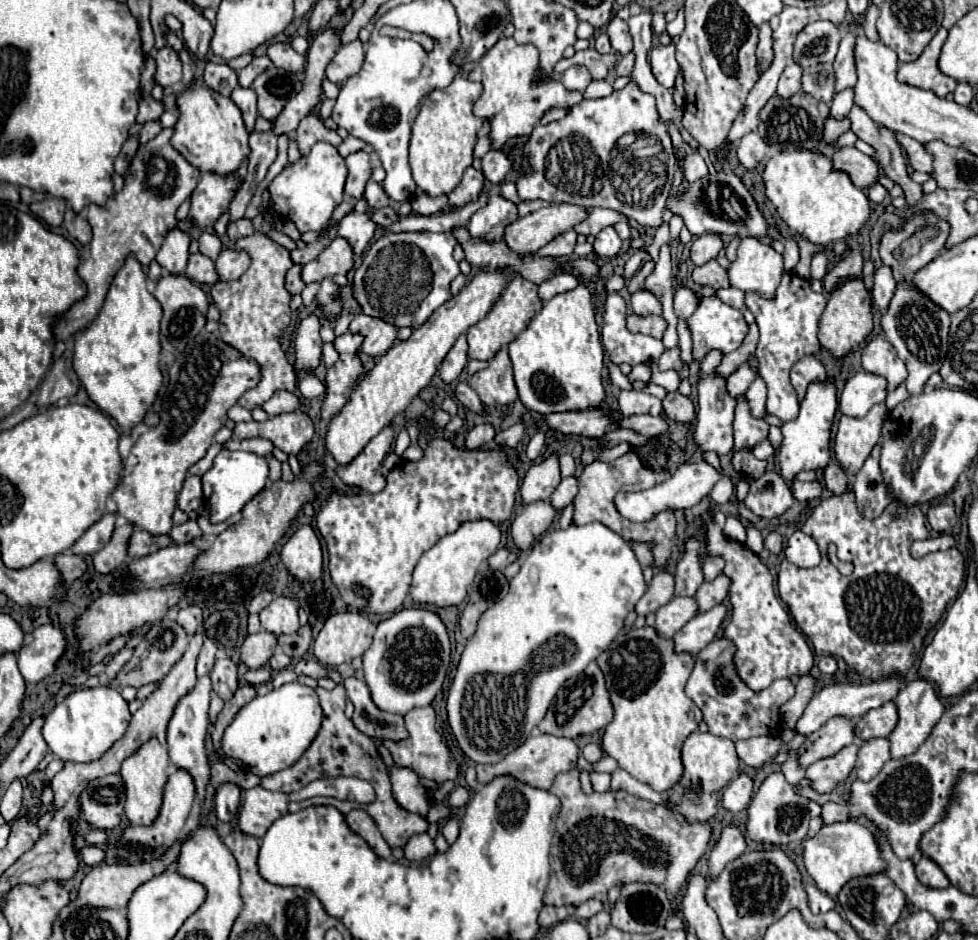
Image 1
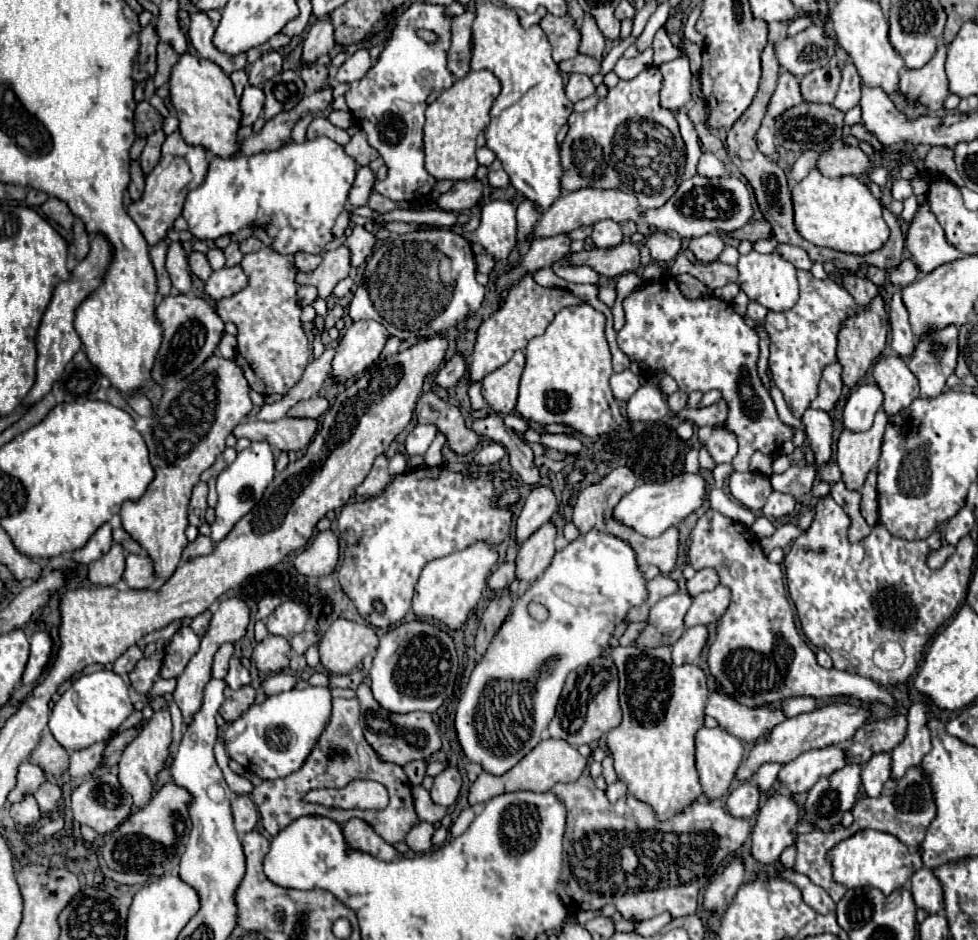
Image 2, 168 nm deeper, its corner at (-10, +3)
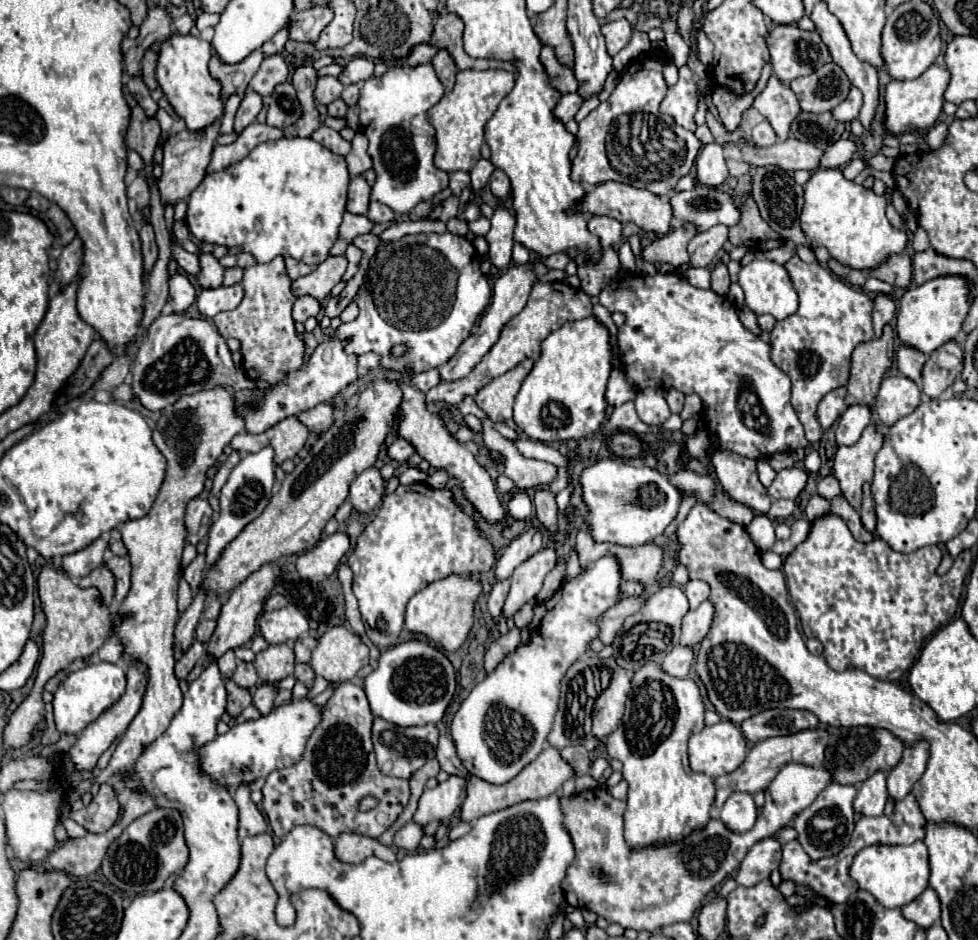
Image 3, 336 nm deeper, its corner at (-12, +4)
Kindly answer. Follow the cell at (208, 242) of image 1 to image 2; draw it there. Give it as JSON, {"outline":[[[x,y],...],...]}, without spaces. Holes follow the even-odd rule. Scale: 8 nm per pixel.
{"outline":[[[213,247],[213,249],[207,251],[207,261],[209,261],[209,265],[211,265],[213,271],[225,267],[225,255],[223,255],[223,251],[217,249],[217,247]]]}

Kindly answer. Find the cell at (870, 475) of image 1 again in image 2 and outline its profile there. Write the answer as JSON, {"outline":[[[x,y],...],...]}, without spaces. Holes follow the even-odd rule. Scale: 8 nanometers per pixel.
{"outline":[[[871,471],[865,479],[865,485],[861,489],[861,515],[867,521],[869,527],[873,527],[879,521],[877,513],[877,473]]]}

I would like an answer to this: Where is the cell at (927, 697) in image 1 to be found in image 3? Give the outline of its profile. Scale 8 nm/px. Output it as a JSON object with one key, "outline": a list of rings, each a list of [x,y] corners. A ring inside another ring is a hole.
{"outline":[[[925,740],[915,742],[903,750],[903,758],[887,772],[887,790],[895,800],[907,796],[919,776],[925,772],[929,760],[929,744]]]}

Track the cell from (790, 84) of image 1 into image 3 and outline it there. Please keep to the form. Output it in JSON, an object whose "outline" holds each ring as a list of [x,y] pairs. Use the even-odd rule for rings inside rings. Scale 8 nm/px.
{"outline":[[[771,74],[765,90],[757,96],[753,108],[757,108],[769,120],[779,140],[787,138],[791,120],[795,120],[795,116],[801,112],[795,92],[775,74]]]}

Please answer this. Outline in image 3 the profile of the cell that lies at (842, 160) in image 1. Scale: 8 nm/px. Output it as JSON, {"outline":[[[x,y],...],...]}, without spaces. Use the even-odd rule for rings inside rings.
{"outline":[[[787,138],[785,142],[775,142],[769,148],[757,148],[741,144],[741,152],[745,162],[751,166],[779,166],[783,170],[809,170],[815,172],[821,164],[823,150],[815,148],[813,144]]]}

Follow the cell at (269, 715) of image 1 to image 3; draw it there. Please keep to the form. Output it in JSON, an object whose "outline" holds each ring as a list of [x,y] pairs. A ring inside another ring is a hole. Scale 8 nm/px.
{"outline":[[[293,698],[289,704],[275,706],[269,714],[265,714],[265,716],[257,718],[257,720],[247,720],[247,722],[241,722],[241,724],[233,724],[227,734],[217,736],[211,744],[201,748],[201,768],[211,778],[215,778],[219,784],[223,784],[227,788],[229,786],[239,786],[243,782],[249,784],[255,778],[265,778],[273,770],[289,768],[289,766],[297,764],[303,758],[305,744],[307,744],[311,732],[319,726],[321,714],[323,714],[323,708],[317,706],[313,700],[309,700],[309,698]]]}

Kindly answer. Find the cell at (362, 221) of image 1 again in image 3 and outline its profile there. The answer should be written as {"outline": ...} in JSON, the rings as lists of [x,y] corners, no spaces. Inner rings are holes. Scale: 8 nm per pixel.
{"outline":[[[349,244],[349,246],[347,246],[347,252],[345,252],[345,258],[349,260],[349,266],[347,266],[347,272],[345,272],[343,280],[347,282],[347,280],[357,272],[357,266],[359,266],[359,260],[361,260],[361,250],[359,250],[357,246]]]}

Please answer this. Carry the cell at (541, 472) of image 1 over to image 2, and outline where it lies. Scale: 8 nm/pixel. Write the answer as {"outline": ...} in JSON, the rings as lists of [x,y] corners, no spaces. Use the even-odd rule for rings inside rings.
{"outline":[[[543,485],[533,487],[531,495],[525,499],[521,515],[517,517],[517,527],[515,527],[517,547],[523,541],[527,541],[541,525],[545,525],[555,511],[557,511],[557,499],[553,491]]]}

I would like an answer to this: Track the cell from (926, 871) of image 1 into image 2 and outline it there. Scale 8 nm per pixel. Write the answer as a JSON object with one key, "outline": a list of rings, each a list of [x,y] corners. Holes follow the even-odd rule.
{"outline":[[[919,869],[913,877],[911,877],[911,895],[913,901],[919,909],[923,909],[925,913],[939,913],[943,911],[943,893],[941,893],[941,883],[937,881],[937,877],[927,869]]]}

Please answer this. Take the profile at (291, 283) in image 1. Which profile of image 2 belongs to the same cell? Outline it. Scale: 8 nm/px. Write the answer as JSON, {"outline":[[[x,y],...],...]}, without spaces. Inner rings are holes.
{"outline":[[[299,287],[297,289],[297,303],[299,303],[299,307],[313,305],[315,299],[317,299],[317,289],[313,289],[313,287]]]}

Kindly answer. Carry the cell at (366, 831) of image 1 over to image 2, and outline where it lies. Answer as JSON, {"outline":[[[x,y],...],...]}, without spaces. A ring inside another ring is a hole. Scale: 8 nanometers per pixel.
{"outline":[[[351,819],[343,825],[343,837],[351,851],[369,853],[381,861],[393,861],[397,851],[385,839],[381,839],[365,821]]]}

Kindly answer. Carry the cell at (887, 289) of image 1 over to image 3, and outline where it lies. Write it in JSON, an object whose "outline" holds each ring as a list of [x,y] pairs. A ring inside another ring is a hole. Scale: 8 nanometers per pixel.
{"outline":[[[899,344],[895,356],[897,356],[897,368],[899,368],[899,372],[903,376],[919,382],[921,380],[921,368],[923,368],[927,356],[923,352],[919,352],[917,348],[909,346],[909,344]]]}

